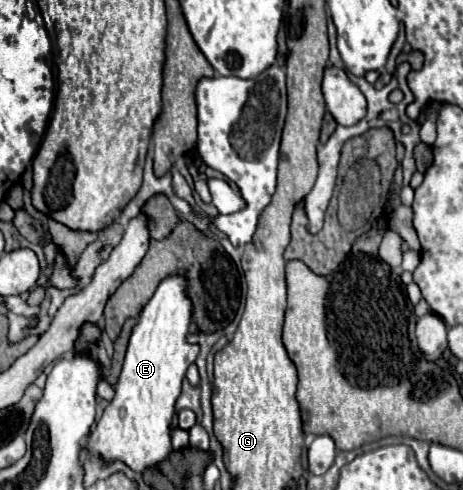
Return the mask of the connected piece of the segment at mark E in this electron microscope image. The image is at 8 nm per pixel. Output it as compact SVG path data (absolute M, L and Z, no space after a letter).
M165 278L133 328L121 378L115 384L115 398L109 402L87 438L85 450L91 456L99 456L105 464L119 460L139 474L157 466L169 456L169 426L175 414L175 402L181 394L185 372L199 354L199 346L187 344L189 324L191 302L185 294L185 278Z

